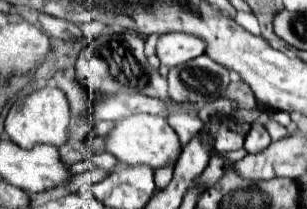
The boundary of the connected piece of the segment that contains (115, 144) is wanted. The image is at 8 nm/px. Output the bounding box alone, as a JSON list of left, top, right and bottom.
[107,114,183,170]

